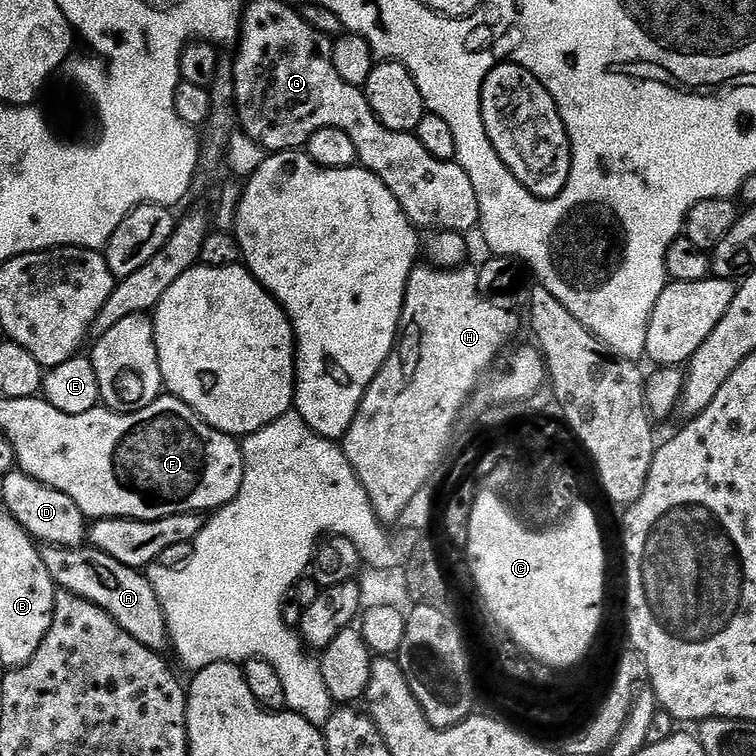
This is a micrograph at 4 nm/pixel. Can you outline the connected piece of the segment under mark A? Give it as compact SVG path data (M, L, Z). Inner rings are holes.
M45 544L40 553L57 589L86 598L86 602L94 602L94 606L106 610L106 614L110 614L130 638L142 642L142 646L158 653L169 647L168 627L158 594L154 594L154 586L141 569L126 566L91 546L55 548L53 544Z

